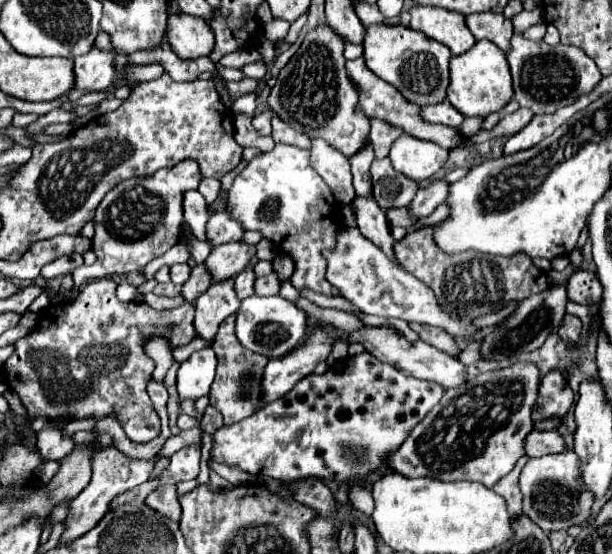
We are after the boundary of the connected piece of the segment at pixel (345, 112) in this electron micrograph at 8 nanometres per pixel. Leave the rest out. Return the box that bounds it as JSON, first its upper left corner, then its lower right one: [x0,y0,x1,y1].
[268,25,370,159]

